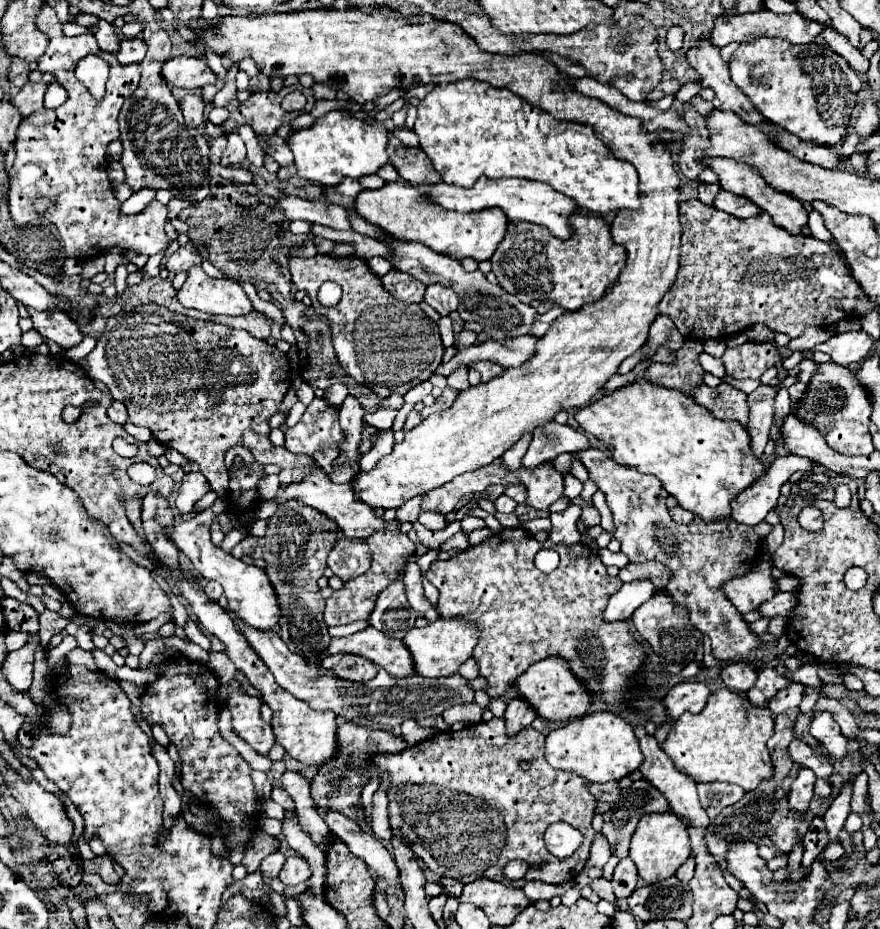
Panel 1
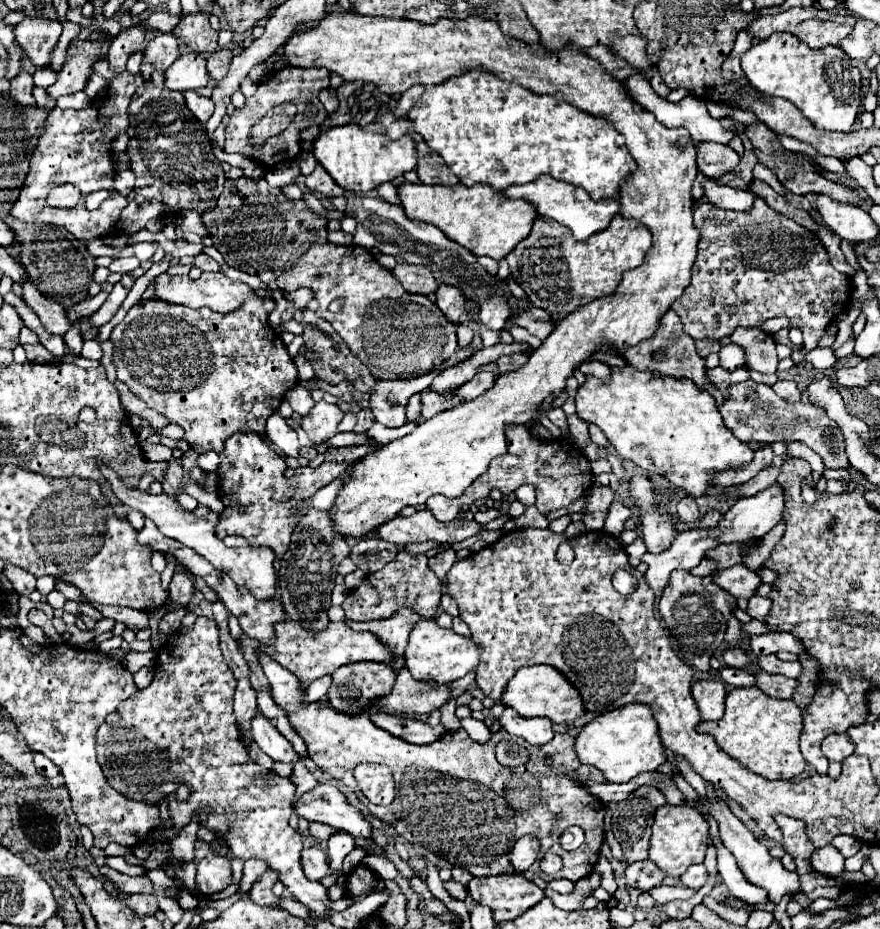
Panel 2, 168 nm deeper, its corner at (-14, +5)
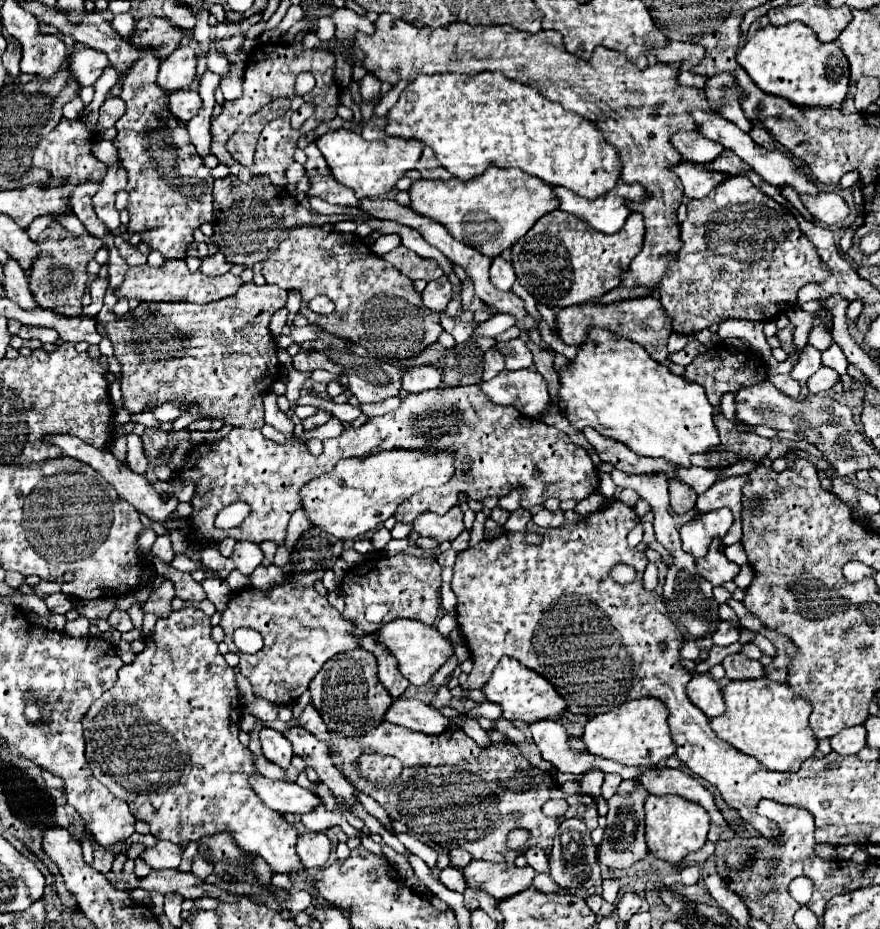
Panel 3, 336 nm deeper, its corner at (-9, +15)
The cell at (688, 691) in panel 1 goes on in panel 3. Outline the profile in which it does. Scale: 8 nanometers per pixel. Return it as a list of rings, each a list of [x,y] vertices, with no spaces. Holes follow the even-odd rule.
[[[708,674],[694,676],[686,686],[686,694],[688,694],[690,702],[696,708],[700,708],[708,718],[716,718],[726,712],[722,690],[720,690],[718,682],[712,680]]]

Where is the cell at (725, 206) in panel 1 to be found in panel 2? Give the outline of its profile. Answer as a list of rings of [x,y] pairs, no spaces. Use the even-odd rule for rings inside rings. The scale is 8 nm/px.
[[[705,180],[703,188],[705,188],[707,200],[711,204],[715,204],[717,208],[745,212],[745,210],[751,210],[751,206],[753,206],[755,196],[751,192],[747,192],[745,188],[723,186],[723,184],[717,184],[715,180]]]

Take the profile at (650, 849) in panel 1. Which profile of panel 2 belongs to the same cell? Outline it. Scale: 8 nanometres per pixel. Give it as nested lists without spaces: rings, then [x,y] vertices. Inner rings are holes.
[[[665,804],[655,810],[649,860],[653,860],[667,876],[681,876],[691,864],[703,862],[707,850],[707,836],[709,836],[709,824],[693,806]]]

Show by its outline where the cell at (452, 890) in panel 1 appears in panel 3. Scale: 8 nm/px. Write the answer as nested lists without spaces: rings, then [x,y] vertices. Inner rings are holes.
[[[454,848],[454,850],[450,852],[450,862],[452,862],[452,866],[456,866],[456,868],[464,868],[470,860],[472,860],[472,856],[470,856],[468,852],[462,852],[462,850],[458,850],[458,848]]]

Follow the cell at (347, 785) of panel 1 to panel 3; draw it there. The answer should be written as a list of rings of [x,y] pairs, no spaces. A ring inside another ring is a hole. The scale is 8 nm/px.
[[[396,700],[386,712],[384,720],[396,726],[404,726],[408,730],[434,734],[434,736],[450,728],[450,720],[440,710],[420,700]]]

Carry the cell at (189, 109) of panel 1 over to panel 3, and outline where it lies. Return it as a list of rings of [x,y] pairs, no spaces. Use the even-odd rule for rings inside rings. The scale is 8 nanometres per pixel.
[[[176,90],[170,94],[170,112],[174,112],[174,116],[178,116],[178,120],[188,122],[194,114],[198,114],[202,106],[200,94],[194,90]]]

